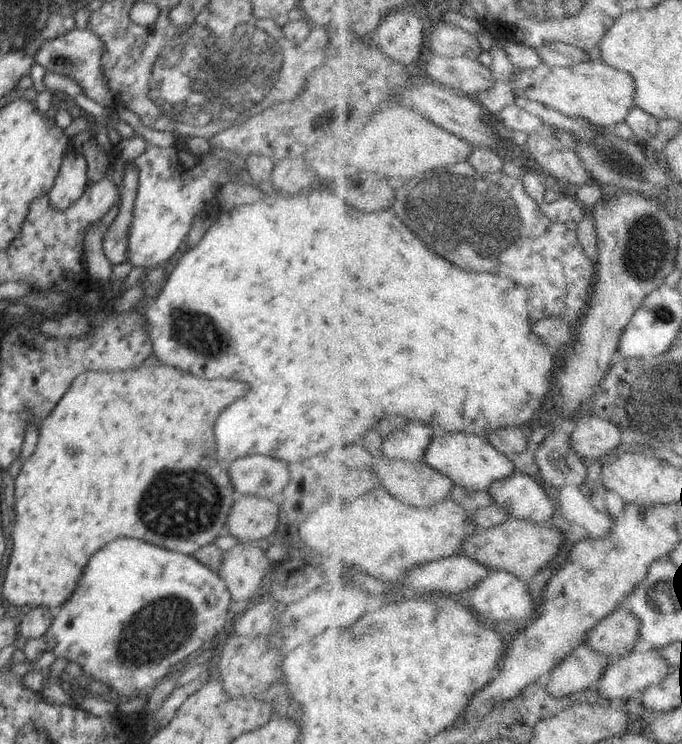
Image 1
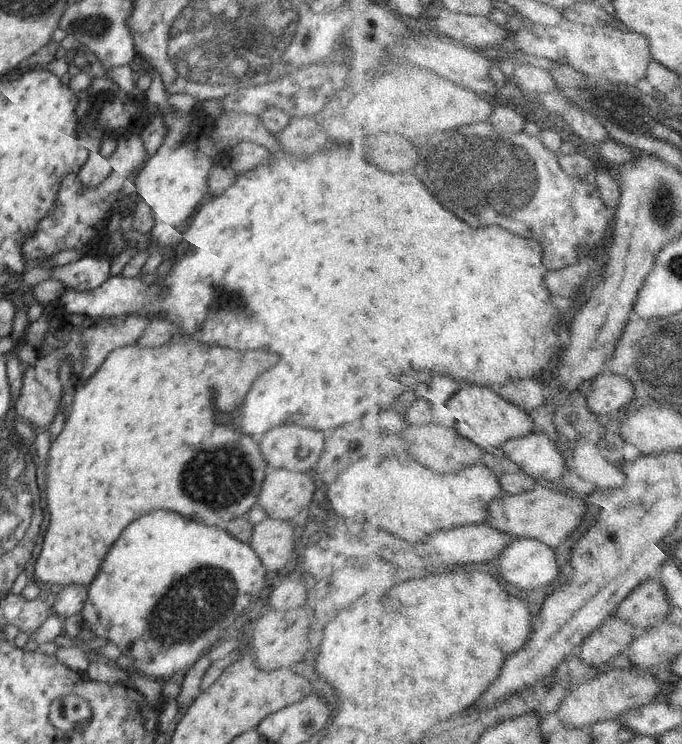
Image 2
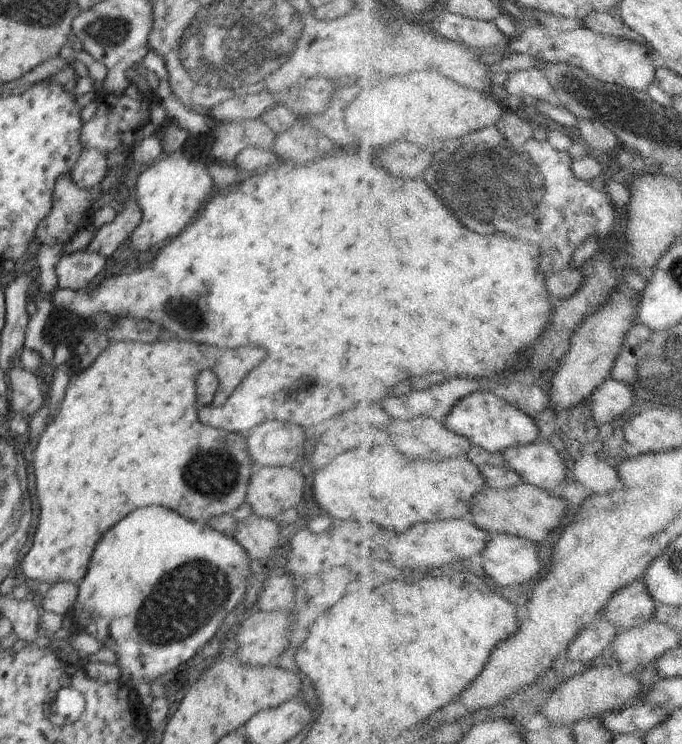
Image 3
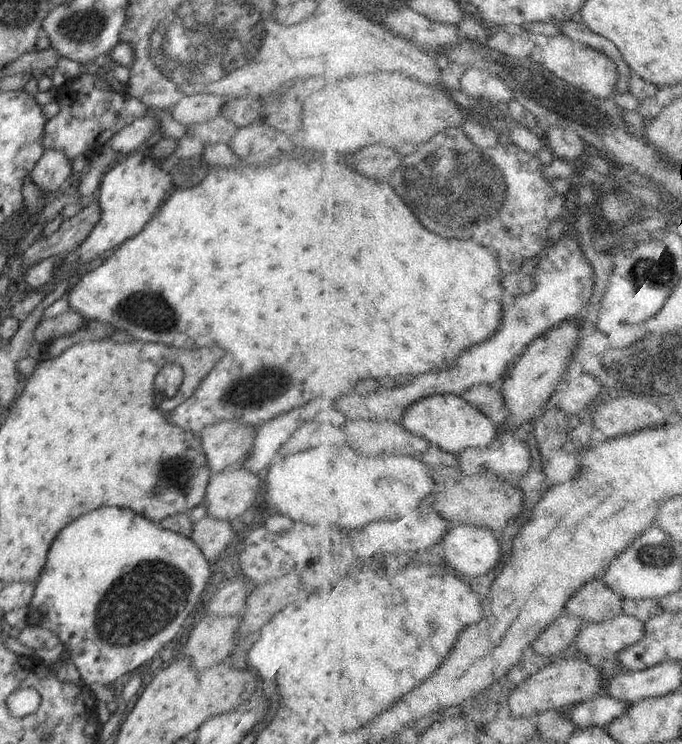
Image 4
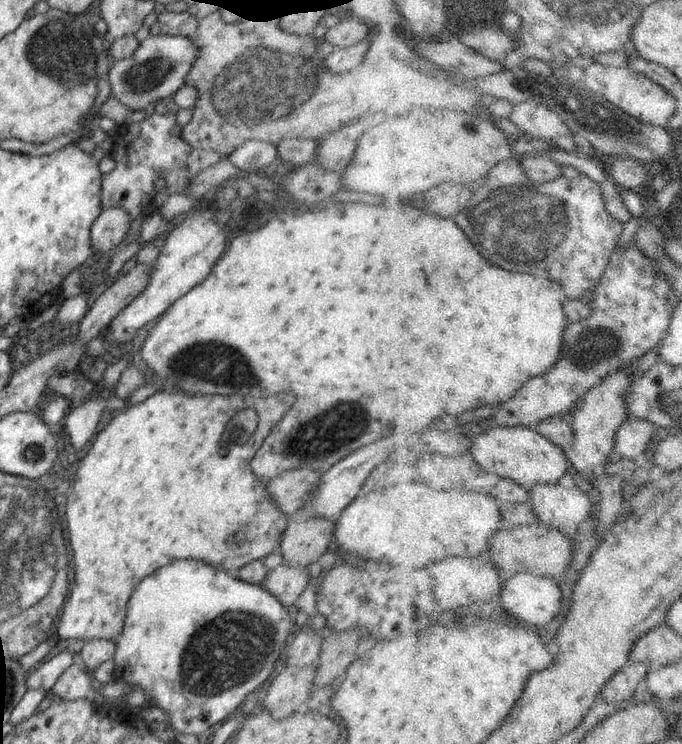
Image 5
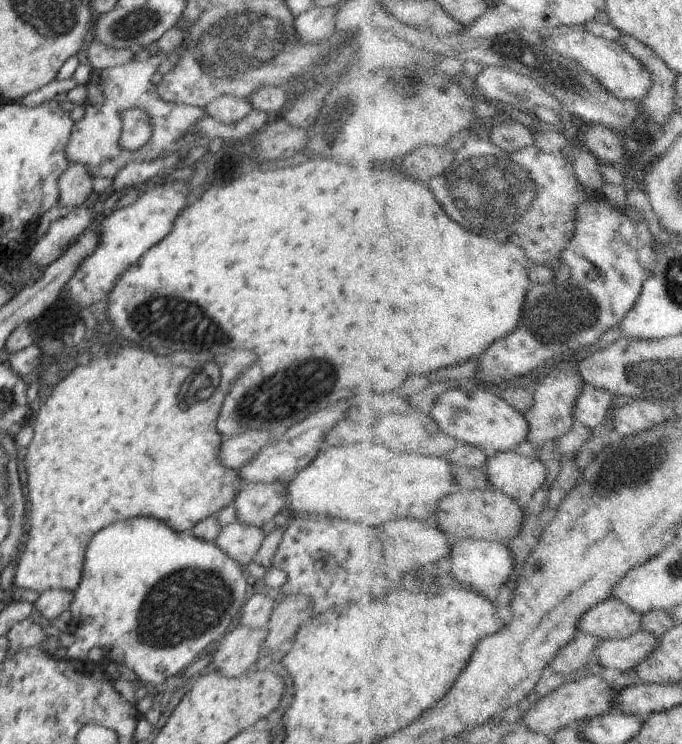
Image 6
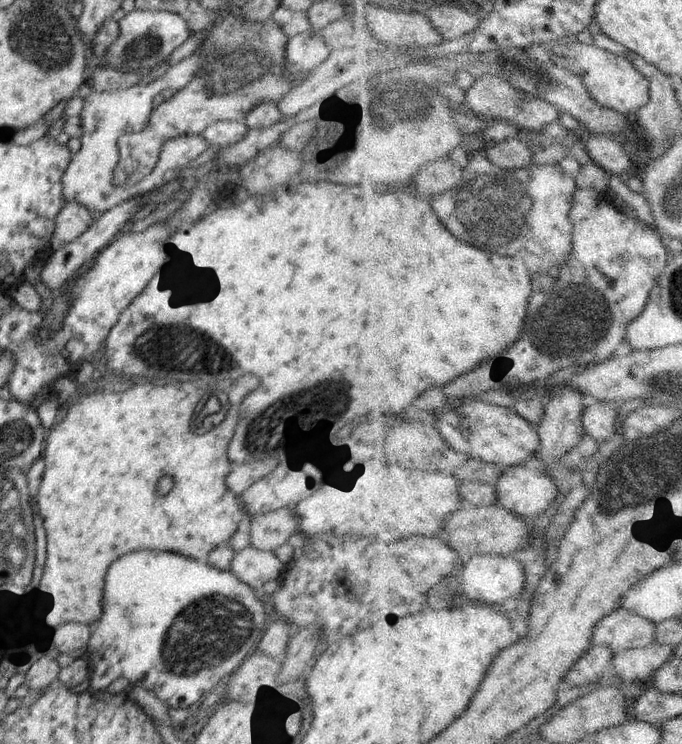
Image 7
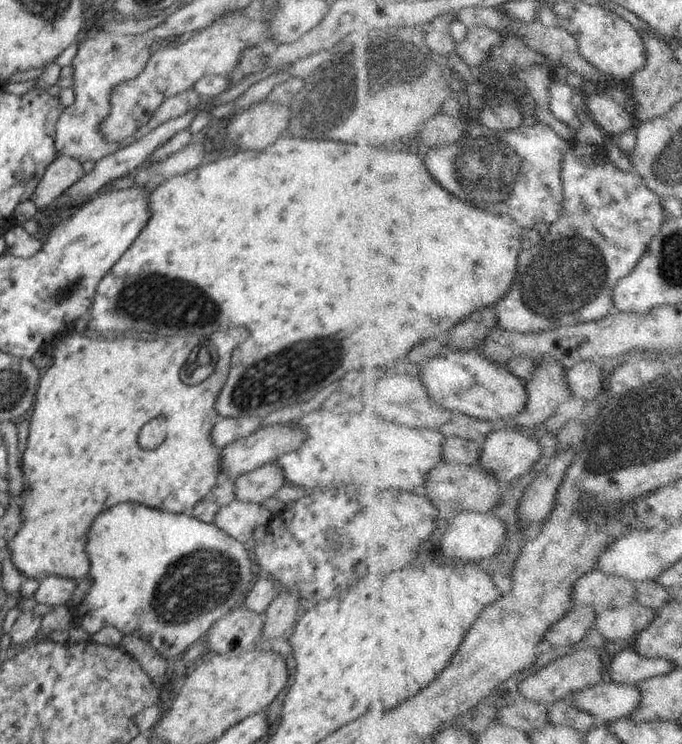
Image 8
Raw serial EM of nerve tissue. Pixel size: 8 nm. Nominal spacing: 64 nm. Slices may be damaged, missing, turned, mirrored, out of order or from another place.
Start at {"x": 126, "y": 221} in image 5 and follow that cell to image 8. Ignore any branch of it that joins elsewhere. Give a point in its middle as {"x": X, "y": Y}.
{"x": 64, "y": 172}

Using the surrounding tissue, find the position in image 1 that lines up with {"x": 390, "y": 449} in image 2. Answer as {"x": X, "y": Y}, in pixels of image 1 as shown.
{"x": 354, "y": 480}

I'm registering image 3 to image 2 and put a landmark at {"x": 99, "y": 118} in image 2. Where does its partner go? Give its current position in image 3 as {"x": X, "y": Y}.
{"x": 106, "y": 123}

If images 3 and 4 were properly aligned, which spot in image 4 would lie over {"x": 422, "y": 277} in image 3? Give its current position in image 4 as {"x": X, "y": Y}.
{"x": 385, "y": 278}

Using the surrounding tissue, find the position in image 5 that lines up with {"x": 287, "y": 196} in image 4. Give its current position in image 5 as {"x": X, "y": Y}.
{"x": 351, "y": 238}

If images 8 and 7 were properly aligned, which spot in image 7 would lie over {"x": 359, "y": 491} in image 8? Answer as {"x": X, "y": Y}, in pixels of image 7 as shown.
{"x": 370, "y": 536}

